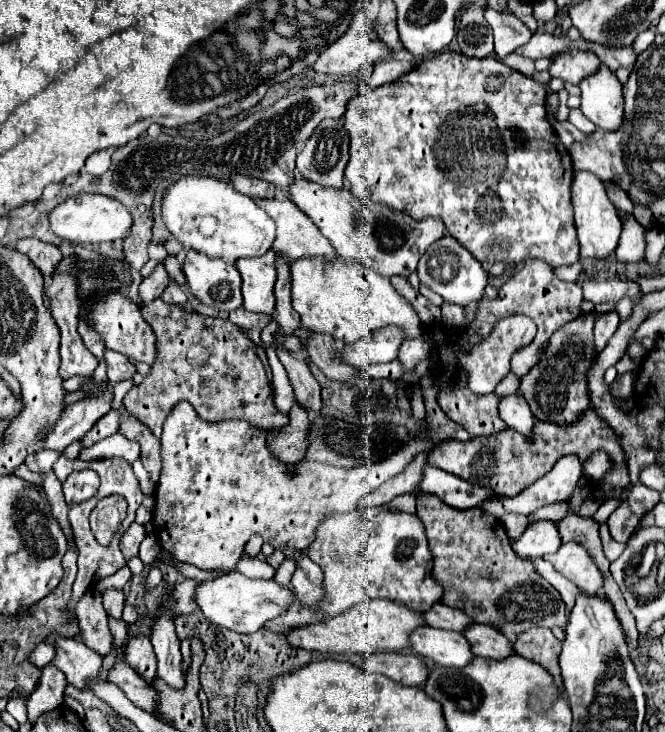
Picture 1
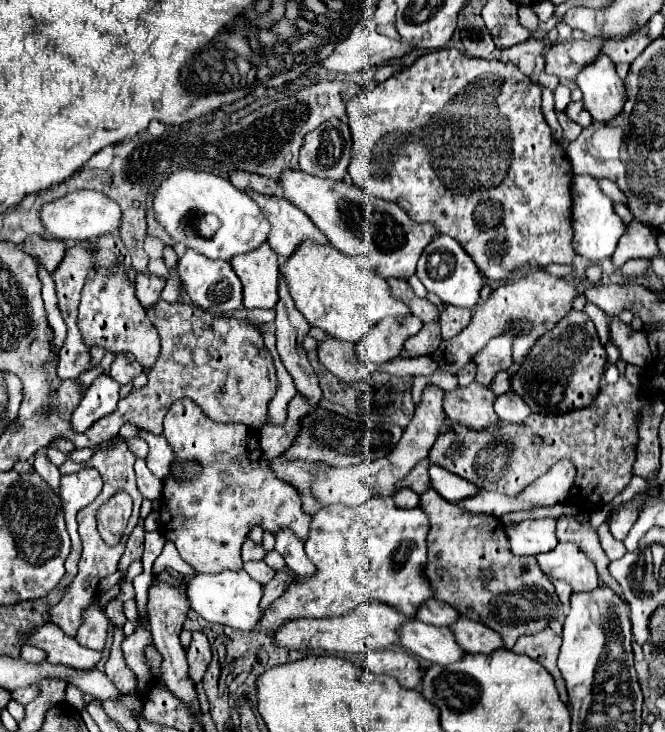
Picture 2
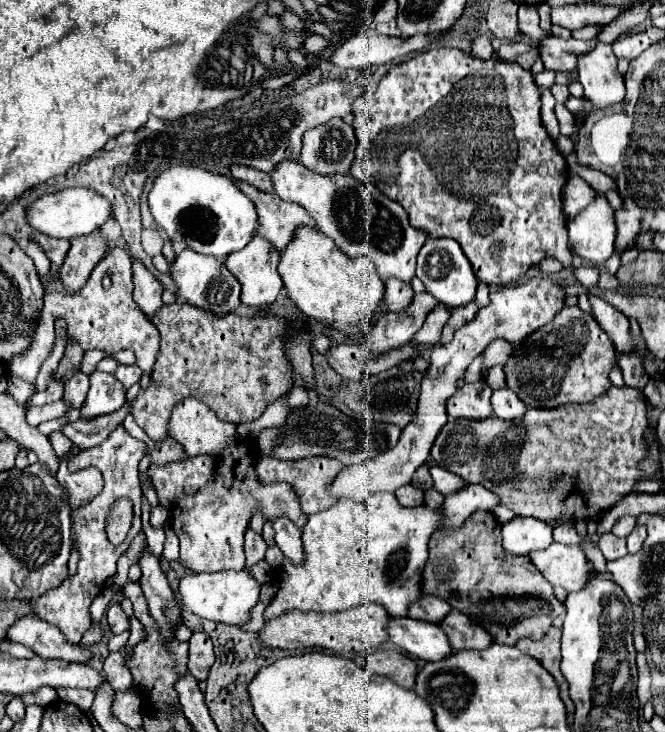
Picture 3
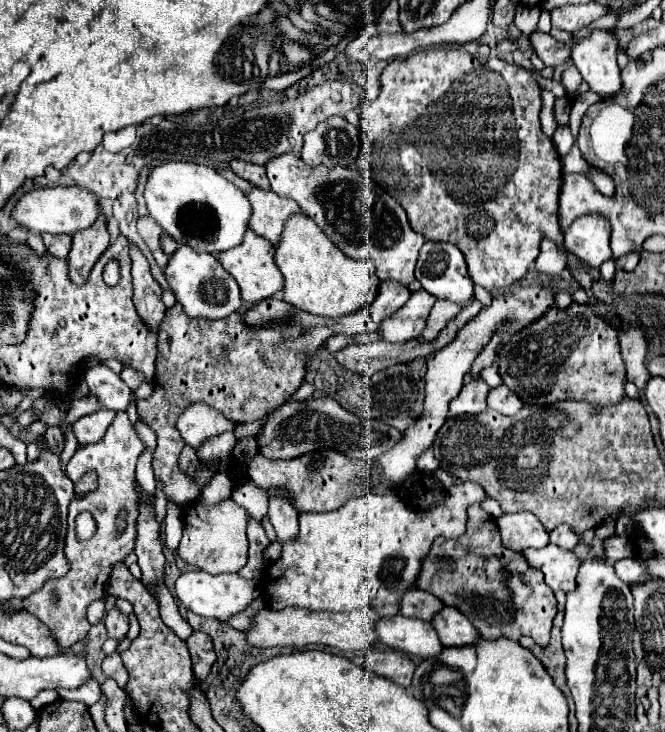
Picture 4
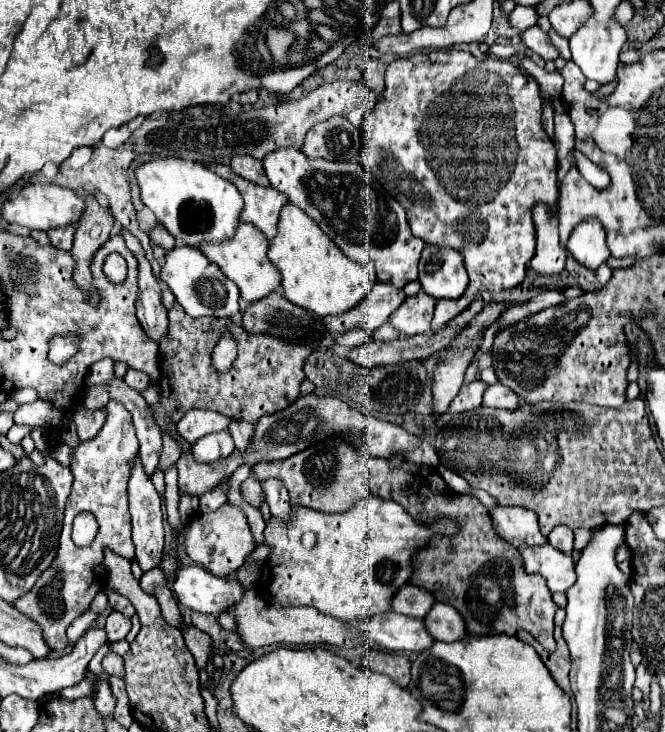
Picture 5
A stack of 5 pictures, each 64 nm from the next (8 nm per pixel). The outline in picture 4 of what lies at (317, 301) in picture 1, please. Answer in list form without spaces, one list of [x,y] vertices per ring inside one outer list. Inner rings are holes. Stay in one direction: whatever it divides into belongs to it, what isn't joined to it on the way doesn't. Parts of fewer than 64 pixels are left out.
[[[300,212],[284,222],[280,244],[274,248],[274,262],[284,276],[284,300],[316,316],[338,318],[368,306],[380,284],[372,262],[352,260],[342,254],[316,222]]]

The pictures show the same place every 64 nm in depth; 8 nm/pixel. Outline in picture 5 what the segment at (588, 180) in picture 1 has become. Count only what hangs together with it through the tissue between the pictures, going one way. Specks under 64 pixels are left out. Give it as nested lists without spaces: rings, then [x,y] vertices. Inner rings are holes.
[[[586,220],[584,224],[576,226],[576,230],[570,236],[568,250],[582,266],[590,270],[596,270],[610,258],[604,240],[604,228],[600,228],[600,224],[596,224],[594,220]]]

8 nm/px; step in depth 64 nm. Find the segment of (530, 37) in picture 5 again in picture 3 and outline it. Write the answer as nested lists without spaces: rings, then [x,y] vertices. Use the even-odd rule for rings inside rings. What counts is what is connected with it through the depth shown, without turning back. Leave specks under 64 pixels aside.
[[[546,36],[546,38],[542,38],[542,40],[540,40],[540,58],[542,58],[542,62],[544,62],[544,68],[546,68],[546,70],[554,70],[554,72],[558,72],[558,70],[560,70],[560,72],[574,72],[574,70],[576,70],[576,56],[592,50],[592,44],[594,44],[594,42],[596,42],[596,40],[592,40],[592,42],[580,42],[580,40],[574,40],[574,38],[562,40],[562,38],[556,38],[556,36]]]

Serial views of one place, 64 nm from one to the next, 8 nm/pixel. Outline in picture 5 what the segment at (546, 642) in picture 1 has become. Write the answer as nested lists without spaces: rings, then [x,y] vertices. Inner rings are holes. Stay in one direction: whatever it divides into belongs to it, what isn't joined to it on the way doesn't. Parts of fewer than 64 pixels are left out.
[[[556,626],[556,630],[554,630],[554,638],[556,638],[558,648],[556,648],[556,652],[552,652],[552,654],[546,652],[546,650],[534,640],[534,636],[532,636],[530,632],[518,630],[516,636],[518,636],[520,640],[524,640],[524,642],[528,642],[528,644],[534,646],[534,650],[538,652],[538,656],[542,658],[542,662],[544,662],[546,668],[550,670],[550,674],[552,674],[552,678],[556,680],[556,684],[558,684],[562,690],[566,690],[566,694],[572,696],[570,680],[568,680],[568,672],[570,672],[570,652],[568,652],[568,644],[566,644],[566,640],[564,640],[564,636],[562,636],[562,626]]]

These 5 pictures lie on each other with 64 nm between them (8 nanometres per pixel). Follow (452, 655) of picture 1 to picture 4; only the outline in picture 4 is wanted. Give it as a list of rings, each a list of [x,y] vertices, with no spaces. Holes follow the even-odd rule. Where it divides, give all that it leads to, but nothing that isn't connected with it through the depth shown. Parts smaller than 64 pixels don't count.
[[[402,614],[380,618],[376,622],[376,634],[378,634],[378,642],[420,658],[436,656],[440,654],[442,648],[438,634],[430,622],[406,618]]]

